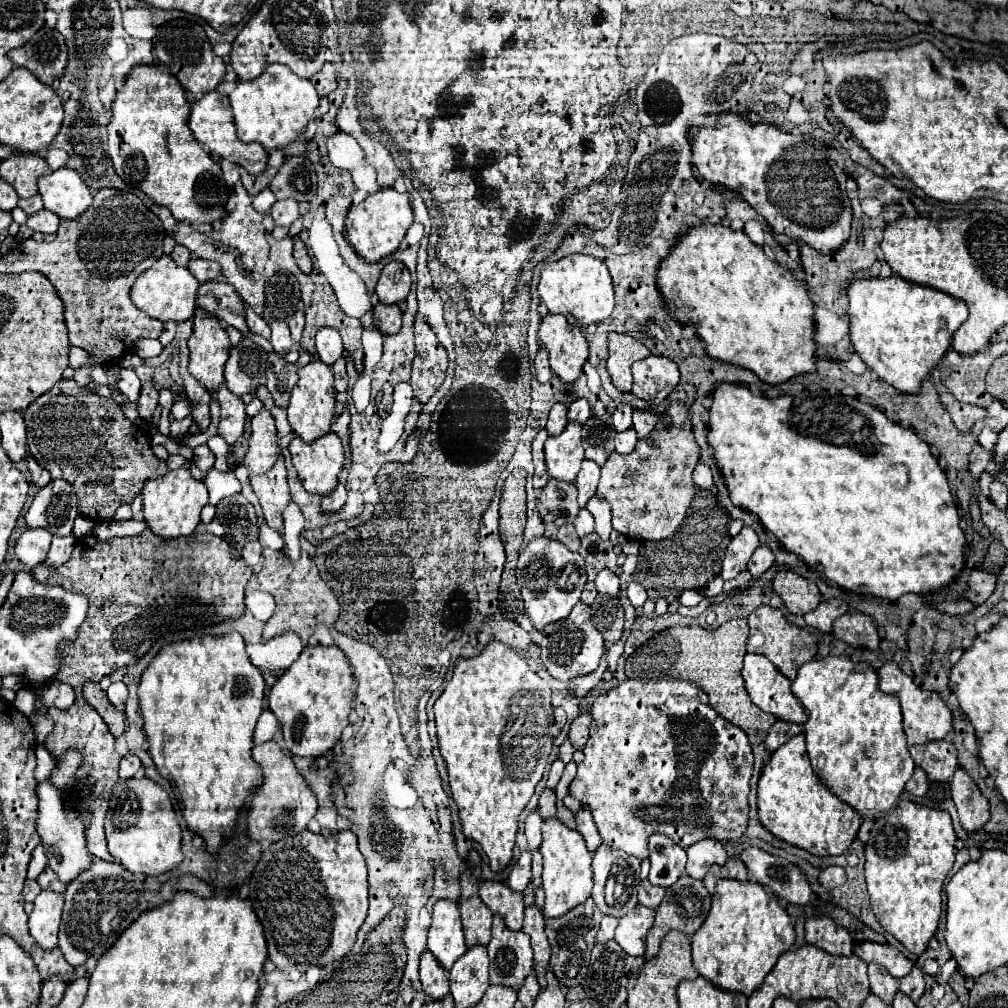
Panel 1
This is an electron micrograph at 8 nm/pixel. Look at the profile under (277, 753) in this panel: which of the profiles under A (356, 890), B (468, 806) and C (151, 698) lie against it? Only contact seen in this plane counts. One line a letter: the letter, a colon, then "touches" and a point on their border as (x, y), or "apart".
A: touches (288, 836)
B: apart
C: touches (258, 769)

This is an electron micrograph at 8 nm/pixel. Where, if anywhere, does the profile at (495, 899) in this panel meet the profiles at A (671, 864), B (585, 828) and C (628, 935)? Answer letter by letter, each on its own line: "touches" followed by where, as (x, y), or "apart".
A: apart
B: apart
C: apart

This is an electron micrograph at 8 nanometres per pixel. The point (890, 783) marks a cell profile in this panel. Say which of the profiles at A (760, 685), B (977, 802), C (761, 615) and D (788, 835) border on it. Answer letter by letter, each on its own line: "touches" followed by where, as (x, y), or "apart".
A: touches (801, 703)
B: apart
C: touches (801, 666)
D: touches (823, 780)

